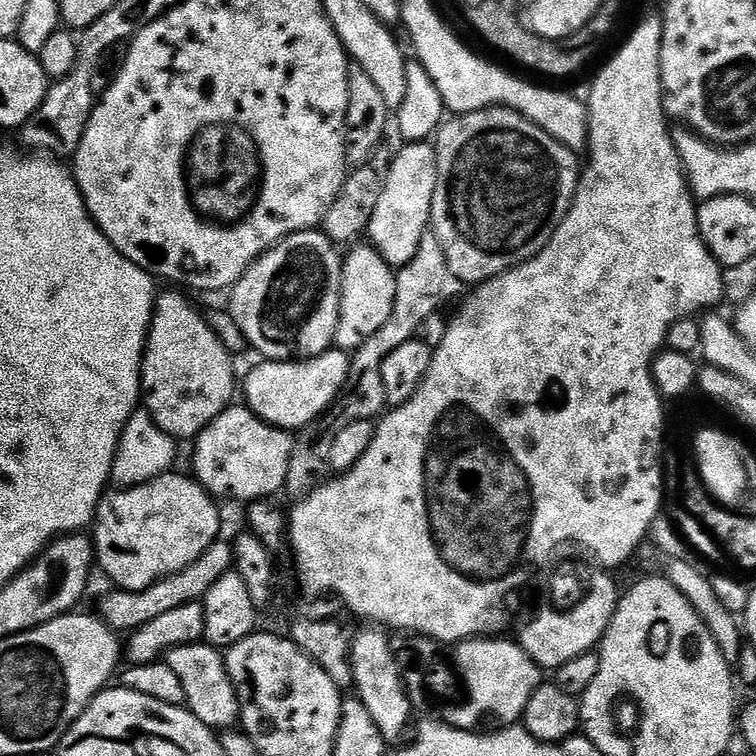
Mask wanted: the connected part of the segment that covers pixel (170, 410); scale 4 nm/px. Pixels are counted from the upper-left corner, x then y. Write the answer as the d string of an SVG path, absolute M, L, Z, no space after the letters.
M172 290L176 292L161 291L156 298L156 305L152 311L152 325L148 331L148 344L144 347L144 365L140 371L140 387L142 389L142 404L143 407L154 418L154 422L158 422L158 426L166 434L170 434L177 441L183 440L191 441L193 438L199 436L200 431L206 426L210 426L210 422L214 422L214 418L218 418L218 414L222 414L233 403L232 395L237 395L238 392L238 376L236 380L236 368L232 365L234 360L233 353L228 352L222 346L220 339L214 334L214 330L210 330L205 313L199 312L186 297L185 293L180 290Z

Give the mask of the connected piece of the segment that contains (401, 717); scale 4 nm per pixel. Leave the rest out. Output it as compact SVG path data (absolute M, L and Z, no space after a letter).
M372 626L365 628L368 628L365 632L355 633L352 641L354 694L366 706L366 710L370 710L378 730L382 730L382 738L386 738L388 745L396 746L405 739L404 731L414 716L414 709L408 696L404 672L396 661L397 649L388 641L389 633Z

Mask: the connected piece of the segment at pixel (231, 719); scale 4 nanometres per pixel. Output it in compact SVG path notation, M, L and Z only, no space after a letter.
M203 642L172 648L166 653L166 662L182 682L186 690L186 707L196 717L213 730L232 730L240 718L238 694L228 677L224 657L217 649Z

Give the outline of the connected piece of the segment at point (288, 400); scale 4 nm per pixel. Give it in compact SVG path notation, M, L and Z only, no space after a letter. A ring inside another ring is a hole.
M329 350L309 360L264 360L242 380L243 403L258 418L285 430L299 430L315 422L329 408L348 377L350 356Z

